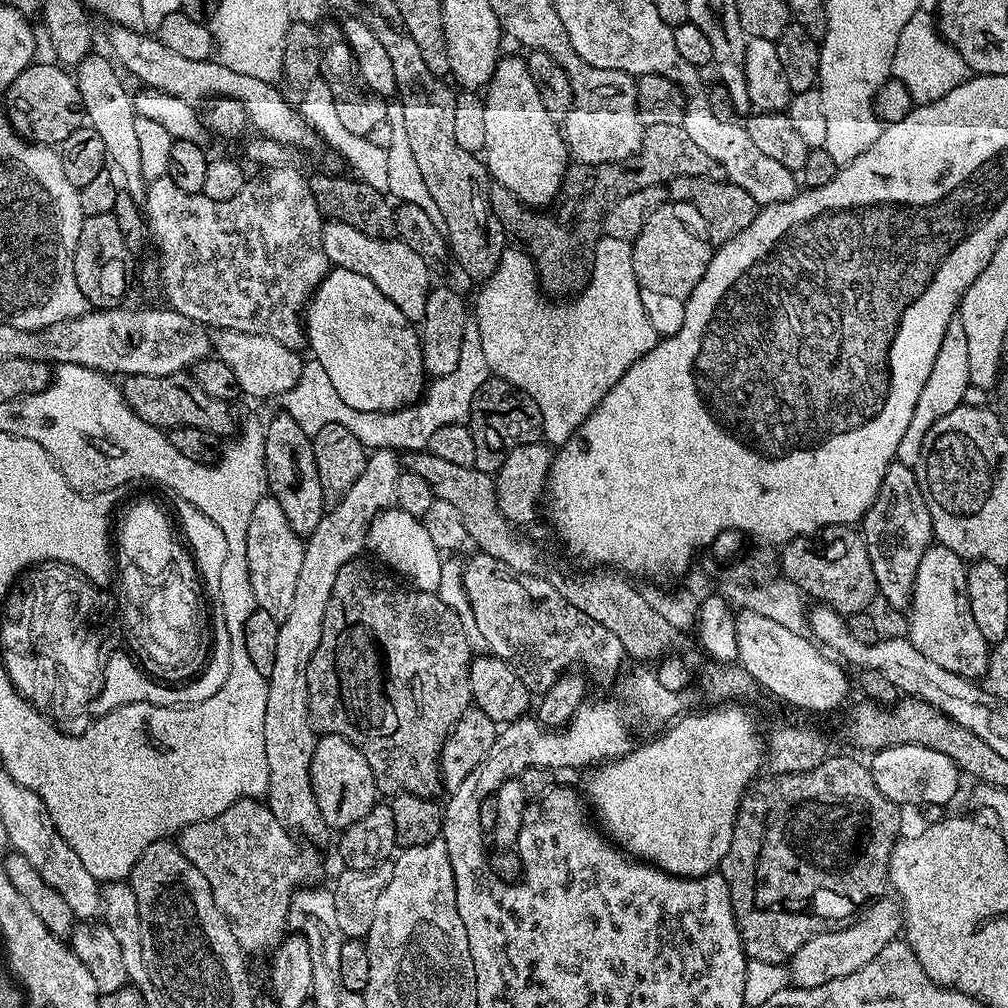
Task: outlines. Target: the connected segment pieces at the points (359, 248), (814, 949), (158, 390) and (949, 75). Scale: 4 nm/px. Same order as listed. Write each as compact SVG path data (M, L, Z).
M335 222L325 223L324 226L324 253L329 265L354 270L354 274L362 274L406 314L406 318L413 322L423 321L426 310L426 298L430 291L428 275L430 269L410 246L406 246L399 238L390 240L379 240L362 234L362 230L354 230L354 226L337 224Z
M880 902L868 912L868 918L848 932L836 936L816 936L804 943L792 955L788 963L789 979L798 988L813 988L825 985L834 978L842 978L866 966L883 946L894 940L903 929L903 908L896 908L892 902Z
M187 371L155 376L154 374L138 374L125 376L122 380L124 401L142 418L142 422L150 422L150 426L161 430L174 428L197 428L212 432L218 438L233 435L232 412L229 401L210 398L202 386L198 386L195 375Z
M921 10L913 14L910 22L902 26L902 34L898 34L898 50L894 50L894 62L892 63L892 76L900 82L909 92L909 98L913 105L929 104L954 90L962 81L969 79L970 69L965 60L960 56L960 51L950 47L940 34L937 21L933 13Z

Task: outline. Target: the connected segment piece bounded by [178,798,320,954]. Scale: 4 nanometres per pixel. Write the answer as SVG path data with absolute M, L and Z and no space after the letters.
M256 798L239 800L213 820L187 824L178 833L178 846L182 854L192 857L192 861L199 864L206 882L210 882L214 902L218 902L222 914L232 924L234 938L245 954L268 954L279 946L286 935L284 923L290 917L293 892L311 885L315 881L312 879L320 872L320 864L316 861L315 854L308 848L300 848L299 843L301 841L282 822L278 822L278 818L274 818L267 803Z

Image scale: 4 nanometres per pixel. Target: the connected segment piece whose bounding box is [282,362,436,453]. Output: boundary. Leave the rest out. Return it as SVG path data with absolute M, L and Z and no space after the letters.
M315 362L305 363L301 367L298 382L284 393L282 403L286 415L294 418L294 422L298 422L308 436L316 436L318 430L327 424L346 426L346 430L350 430L350 434L354 434L354 438L358 438L358 442L362 442L368 450L404 448L407 453L418 452L427 449L430 437L436 430L436 420L424 420L424 408L417 408L414 404L394 412L354 410L354 406L346 406L338 390L334 390L330 378L326 378L326 370L322 370L322 366Z

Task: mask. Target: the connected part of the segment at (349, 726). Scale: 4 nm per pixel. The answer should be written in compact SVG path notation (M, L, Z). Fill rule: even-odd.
M357 558L346 566L342 566L342 570L338 570L338 582L334 582L334 590L330 594L330 602L326 606L326 614L322 618L322 638L318 638L318 646L314 650L314 654L310 658L310 666L306 670L306 686L308 687L308 721L312 727L312 731L320 736L341 736L349 740L353 746L357 748L362 754L362 758L366 758L366 762L370 762L370 770L374 774L374 782L376 783L377 793L386 794L385 797L391 798L393 796L400 796L405 792L406 794L414 794L415 796L427 796L429 798L439 797L439 792L442 792L442 781L440 778L440 751L442 750L448 735L452 733L452 727L459 722L462 714L468 711L472 704L472 691L470 690L470 678L468 677L468 668L471 666L474 659L473 648L468 641L466 630L463 629L462 622L459 621L454 610L448 605L444 605L440 601L436 592L421 592L411 586L405 586L403 583L396 584L397 577L389 574L387 571L375 572L368 564L363 564L363 559Z

